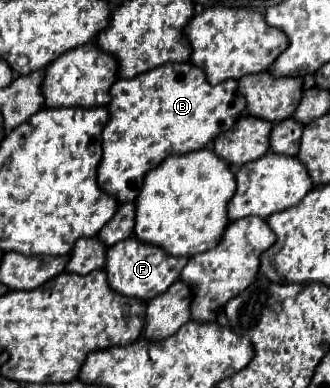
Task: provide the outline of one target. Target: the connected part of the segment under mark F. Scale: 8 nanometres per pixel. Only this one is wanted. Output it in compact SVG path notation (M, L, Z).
M132 236L108 248L106 256L108 284L122 296L152 300L154 296L166 292L180 278L180 272L188 264L188 260L190 256L170 256L162 248L158 250L158 246L150 246L148 242L142 242Z

